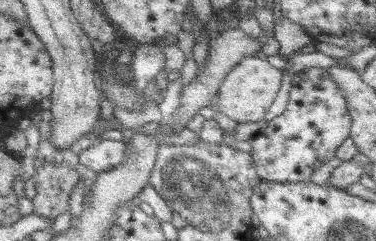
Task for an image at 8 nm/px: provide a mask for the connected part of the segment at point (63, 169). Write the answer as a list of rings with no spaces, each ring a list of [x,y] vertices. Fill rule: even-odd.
[[[38,152],[34,159],[36,172],[33,176],[37,192],[32,200],[34,212],[55,220],[70,211],[71,194],[81,182],[81,174],[62,159],[49,160]]]

